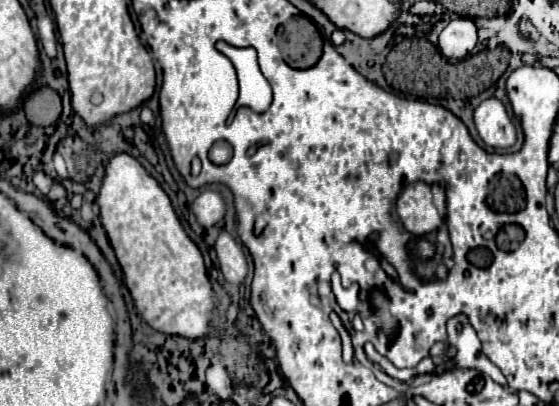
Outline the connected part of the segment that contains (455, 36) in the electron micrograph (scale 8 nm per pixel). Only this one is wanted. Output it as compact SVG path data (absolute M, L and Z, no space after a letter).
M455 18L439 34L439 50L449 60L463 60L475 48L475 22Z

